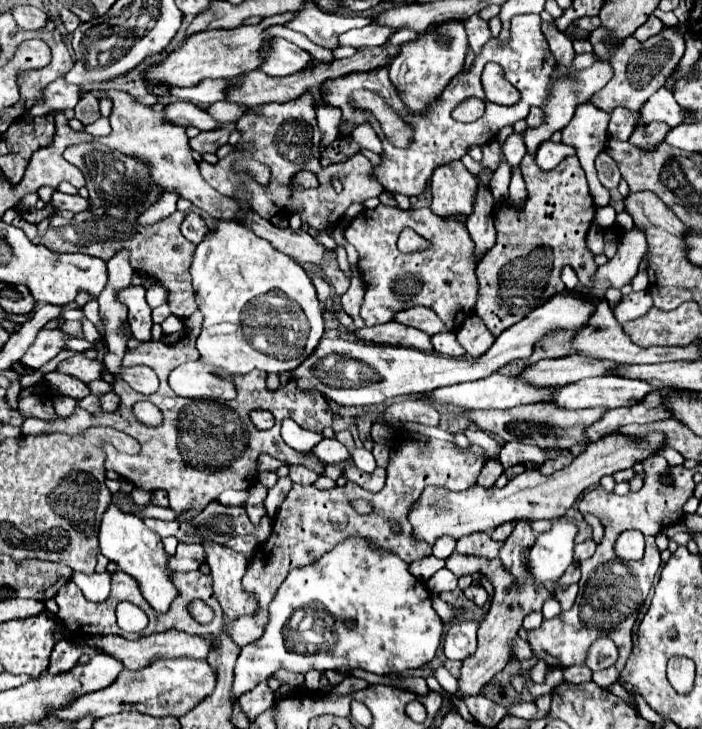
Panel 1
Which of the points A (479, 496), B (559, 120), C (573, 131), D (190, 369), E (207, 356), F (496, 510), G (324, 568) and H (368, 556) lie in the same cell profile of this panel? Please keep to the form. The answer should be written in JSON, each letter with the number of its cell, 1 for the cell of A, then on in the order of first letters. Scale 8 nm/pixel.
{"A":1,"B":2,"C":3,"D":4,"E":4,"F":1,"G":5,"H":5}

